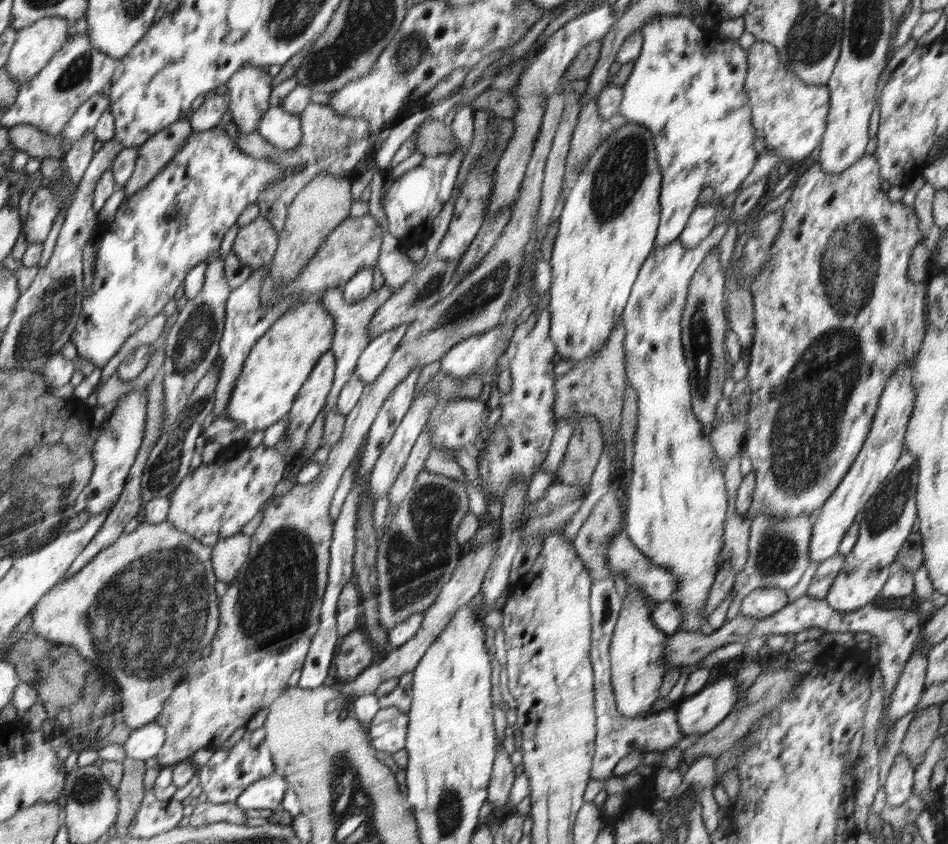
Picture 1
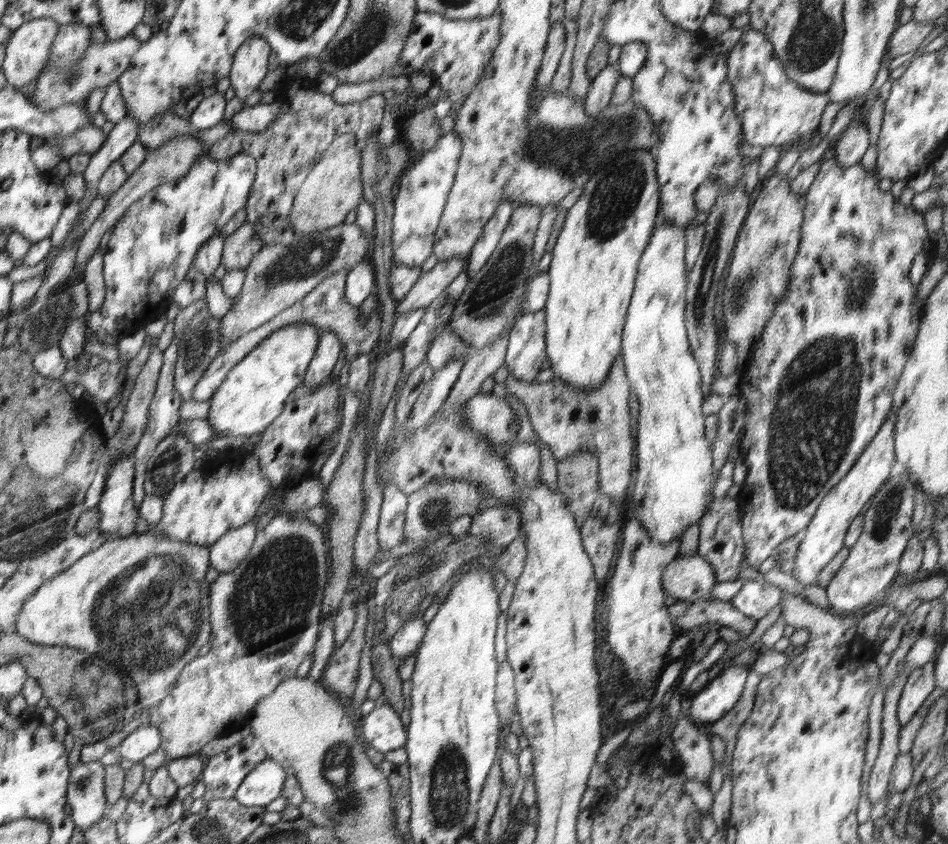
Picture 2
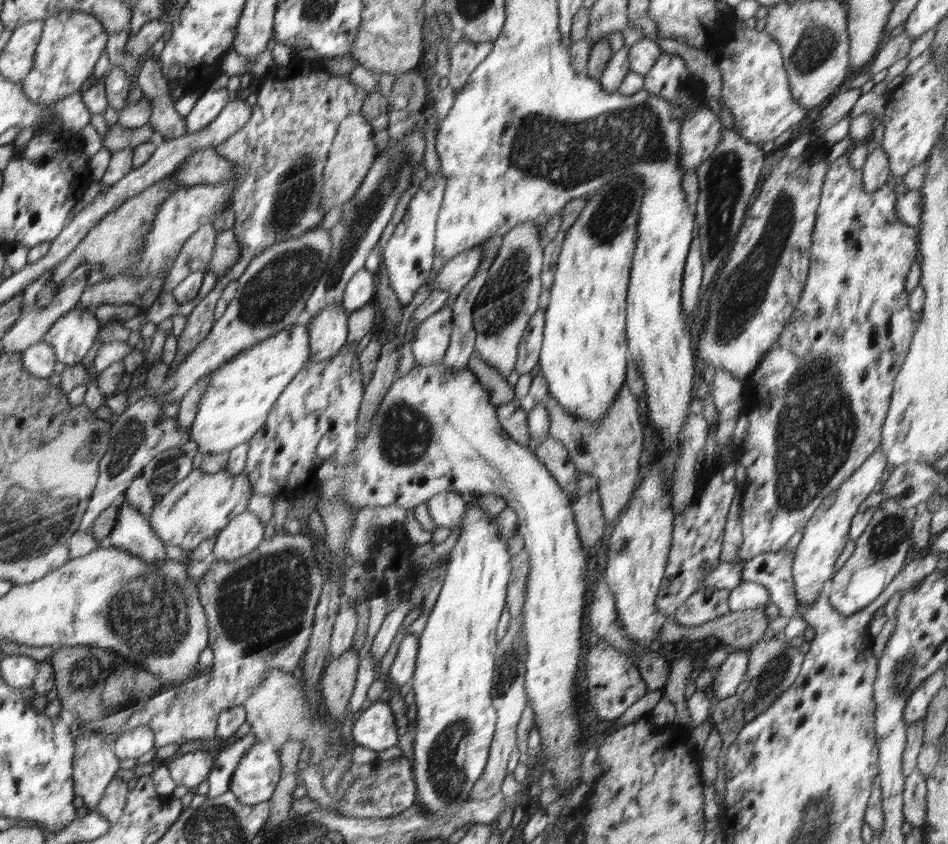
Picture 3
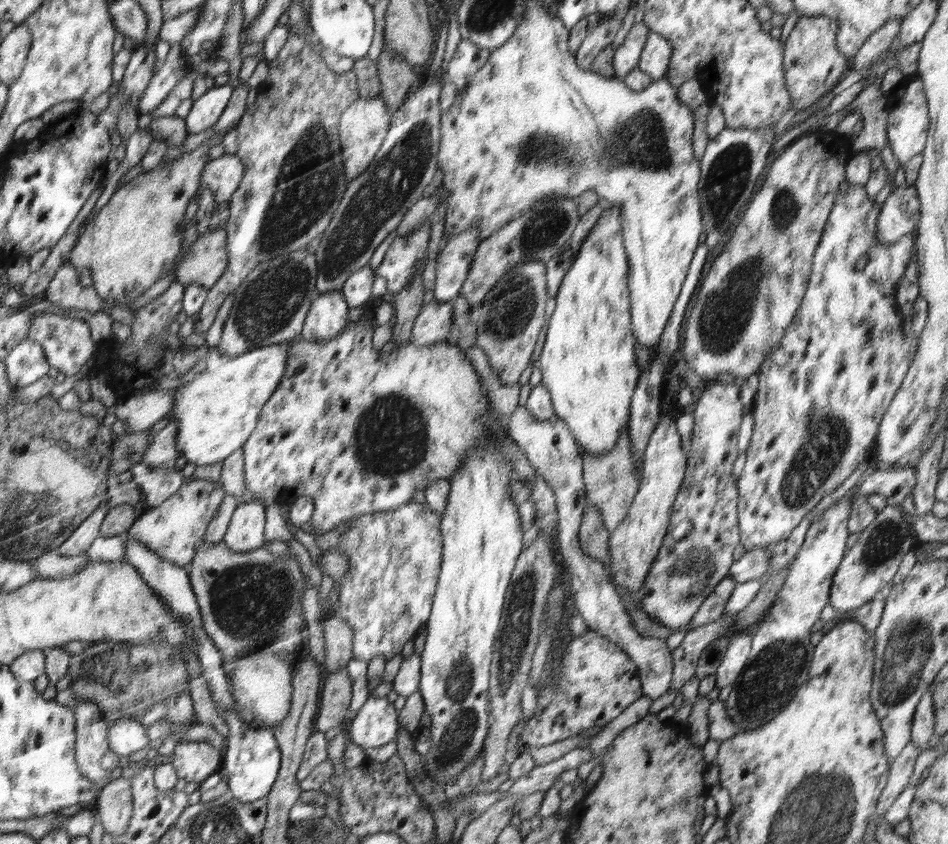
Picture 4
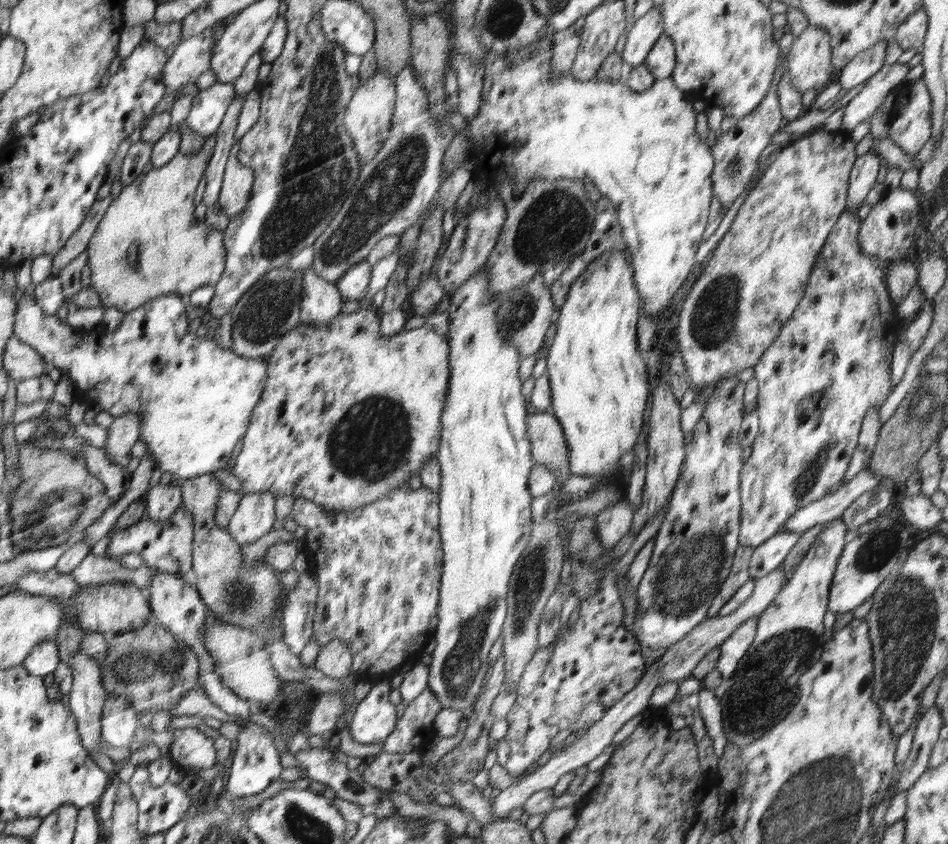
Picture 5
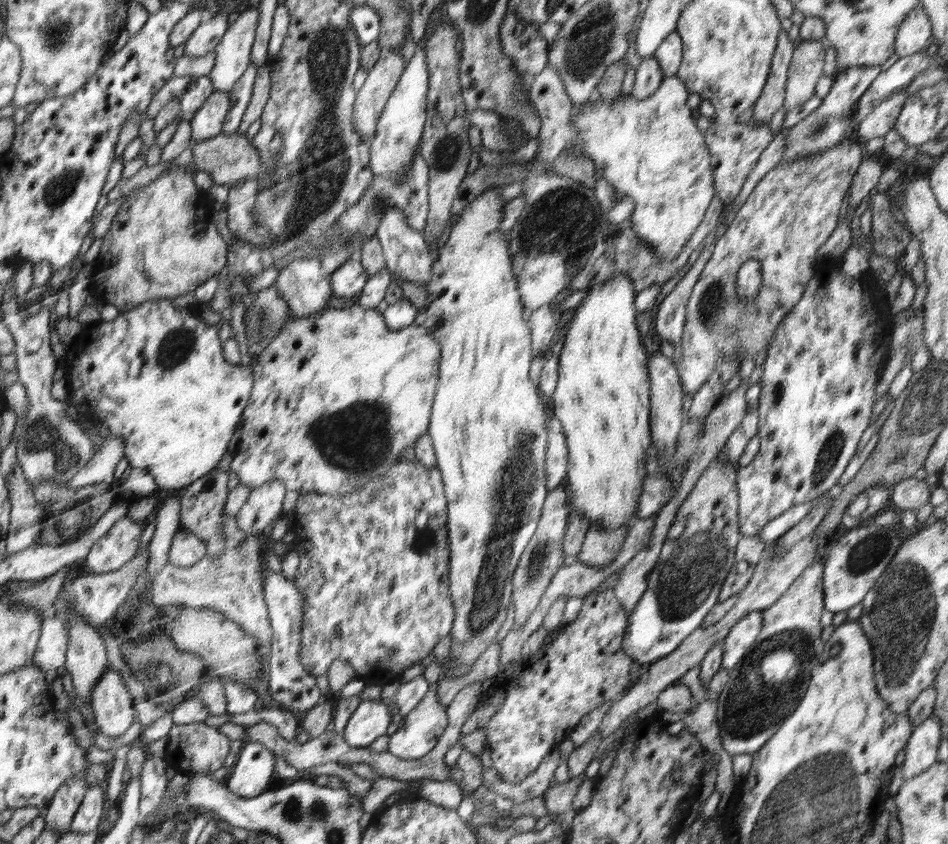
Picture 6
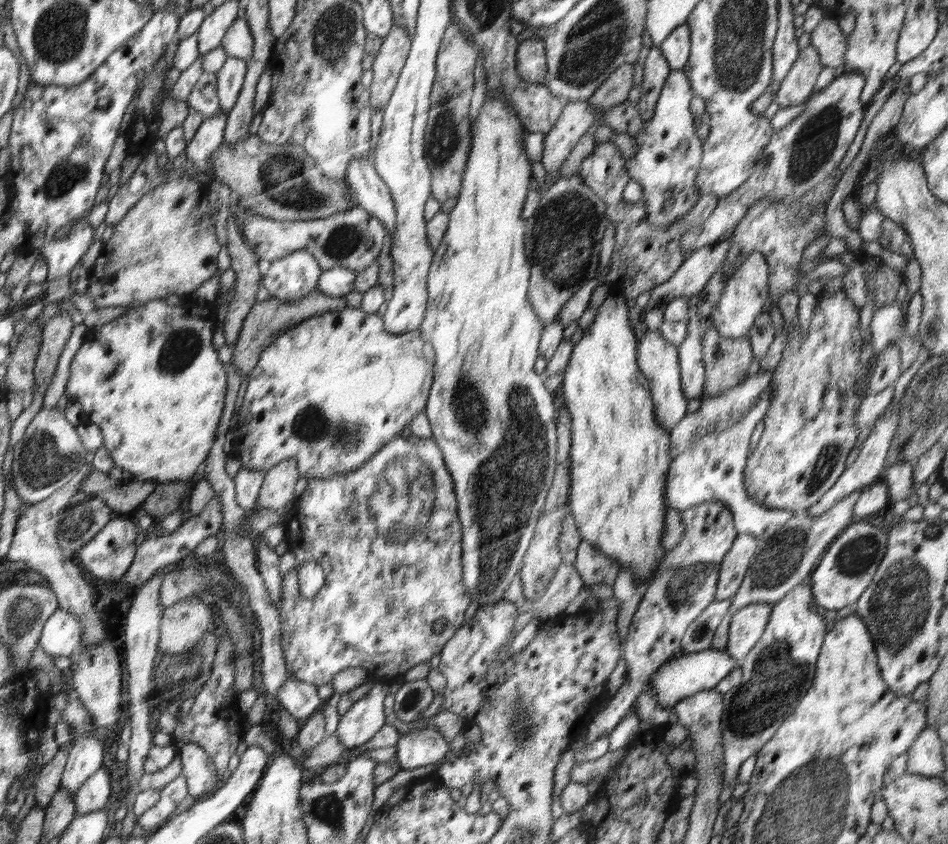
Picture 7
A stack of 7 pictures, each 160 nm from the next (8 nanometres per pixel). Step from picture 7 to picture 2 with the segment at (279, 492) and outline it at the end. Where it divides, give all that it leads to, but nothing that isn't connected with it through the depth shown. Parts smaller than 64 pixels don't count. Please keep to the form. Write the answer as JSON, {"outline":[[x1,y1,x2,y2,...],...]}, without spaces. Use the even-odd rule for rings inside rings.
{"outline":[[248,522,234,530,229,530,224,536,220,537,216,544,210,545,210,558,214,568,220,571,234,571,239,562,247,557,248,551,252,548,257,535,257,525]]}

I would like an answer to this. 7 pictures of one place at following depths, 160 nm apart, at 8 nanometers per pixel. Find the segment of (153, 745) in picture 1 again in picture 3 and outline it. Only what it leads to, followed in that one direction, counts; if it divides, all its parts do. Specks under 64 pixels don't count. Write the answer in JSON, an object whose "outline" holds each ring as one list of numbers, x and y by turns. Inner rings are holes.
{"outline":[[148,726,129,730,112,743,112,749,119,759,135,758,143,760,145,759,144,752,152,751,152,740,155,740,152,732,152,728]]}

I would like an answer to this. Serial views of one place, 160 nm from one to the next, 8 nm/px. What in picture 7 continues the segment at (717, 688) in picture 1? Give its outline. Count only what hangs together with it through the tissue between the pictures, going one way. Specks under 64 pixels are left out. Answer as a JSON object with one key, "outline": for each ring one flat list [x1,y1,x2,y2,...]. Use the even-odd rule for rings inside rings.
{"outline":[[755,602,742,607,731,618,726,651,743,663,762,636,772,610,770,602]]}

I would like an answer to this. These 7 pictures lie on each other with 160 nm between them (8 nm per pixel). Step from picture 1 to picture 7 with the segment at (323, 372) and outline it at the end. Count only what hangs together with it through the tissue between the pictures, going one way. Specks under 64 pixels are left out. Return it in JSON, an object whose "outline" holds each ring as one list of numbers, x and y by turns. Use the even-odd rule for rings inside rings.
{"outline":[[298,250,271,262,262,284,271,297,284,303,296,303,317,290,322,271,310,253]]}

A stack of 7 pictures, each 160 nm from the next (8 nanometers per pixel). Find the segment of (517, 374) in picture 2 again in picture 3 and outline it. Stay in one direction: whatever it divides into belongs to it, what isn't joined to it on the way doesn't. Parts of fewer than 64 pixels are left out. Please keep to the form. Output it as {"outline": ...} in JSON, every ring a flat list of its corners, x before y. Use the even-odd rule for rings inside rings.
{"outline":[[538,310,523,334,521,344,517,348,517,359,514,370,521,377,528,374,538,364,541,344,543,343,543,328,545,325,545,312]]}

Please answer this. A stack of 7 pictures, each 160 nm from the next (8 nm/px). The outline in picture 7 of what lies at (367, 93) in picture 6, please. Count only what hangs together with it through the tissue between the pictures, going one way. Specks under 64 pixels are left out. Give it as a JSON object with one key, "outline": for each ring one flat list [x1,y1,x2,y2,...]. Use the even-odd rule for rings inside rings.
{"outline":[[394,26,383,38,380,50,373,60,373,79,370,83,369,101,374,108,384,108,397,85,411,47,411,38,405,28]]}

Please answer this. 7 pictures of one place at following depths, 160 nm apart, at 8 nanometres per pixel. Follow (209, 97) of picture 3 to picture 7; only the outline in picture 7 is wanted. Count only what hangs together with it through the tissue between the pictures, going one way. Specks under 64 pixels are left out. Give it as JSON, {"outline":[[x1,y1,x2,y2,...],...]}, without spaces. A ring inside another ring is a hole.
{"outline":[[220,111,211,117,206,114,196,134,187,143,185,148,187,159,194,162,206,160,224,142,226,123,226,111]]}

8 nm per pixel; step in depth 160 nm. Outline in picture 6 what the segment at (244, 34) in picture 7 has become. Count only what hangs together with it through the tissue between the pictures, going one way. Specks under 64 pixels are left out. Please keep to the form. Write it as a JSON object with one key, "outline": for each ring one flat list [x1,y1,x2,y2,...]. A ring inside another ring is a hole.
{"outline":[[251,64,243,72,243,75,234,83,227,96,230,101,230,108,227,110,222,133,232,134,239,130,239,124,243,119,245,110,248,108,252,93,253,84,257,75,257,64]]}

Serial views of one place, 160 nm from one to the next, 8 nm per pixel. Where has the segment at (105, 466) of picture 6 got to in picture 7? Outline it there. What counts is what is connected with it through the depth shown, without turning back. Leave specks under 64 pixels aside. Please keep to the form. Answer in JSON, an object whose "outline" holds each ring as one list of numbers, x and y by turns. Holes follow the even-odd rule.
{"outline":[[86,463,75,472,75,476,72,476,64,486,53,492,49,498,33,503,32,506,28,507,27,511,22,513,17,520,17,527,10,549,5,555,10,561,25,562,28,569,34,569,43,575,56,595,59,608,73,611,74,614,81,617,81,622,85,625,84,636,82,636,81,642,79,642,80,650,82,651,90,649,90,647,96,647,101,640,107,638,102,621,100,621,101,616,94,610,90,587,82,578,76,563,77,560,69,558,68,553,58,544,57,528,62,519,61,514,67,508,67,503,79,492,79,488,83,483,79,477,88,476,92,471,92,464]]}

